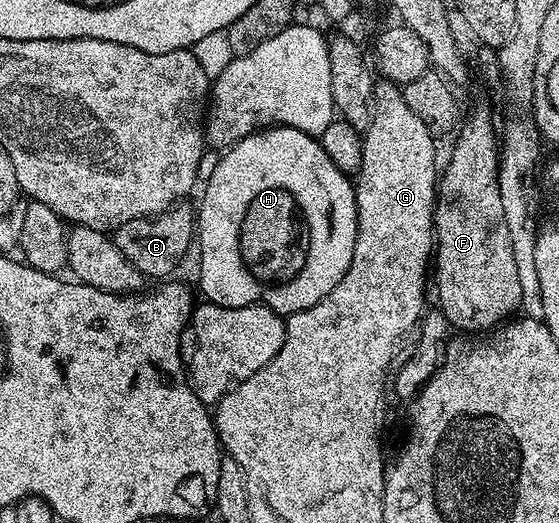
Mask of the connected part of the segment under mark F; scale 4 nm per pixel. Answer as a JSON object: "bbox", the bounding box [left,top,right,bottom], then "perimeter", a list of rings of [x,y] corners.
{"bbox":[433,101,522,333],"perimeter":[[[484,101],[476,104],[472,111],[465,116],[465,119],[459,126],[457,137],[454,147],[450,153],[450,157],[446,163],[446,167],[441,170],[438,182],[437,182],[437,196],[436,196],[436,209],[433,215],[433,230],[434,230],[434,283],[436,279],[436,289],[438,291],[438,307],[446,317],[449,326],[451,328],[456,327],[455,330],[464,333],[482,333],[486,330],[491,330],[495,326],[499,326],[502,322],[505,322],[510,316],[513,316],[520,308],[522,299],[522,290],[519,282],[519,276],[516,268],[516,262],[514,260],[514,254],[512,252],[512,243],[510,243],[510,235],[506,226],[506,220],[504,218],[502,197],[498,192],[497,171],[500,168],[500,139],[498,131],[494,129],[494,117],[492,115],[491,107]]]}

